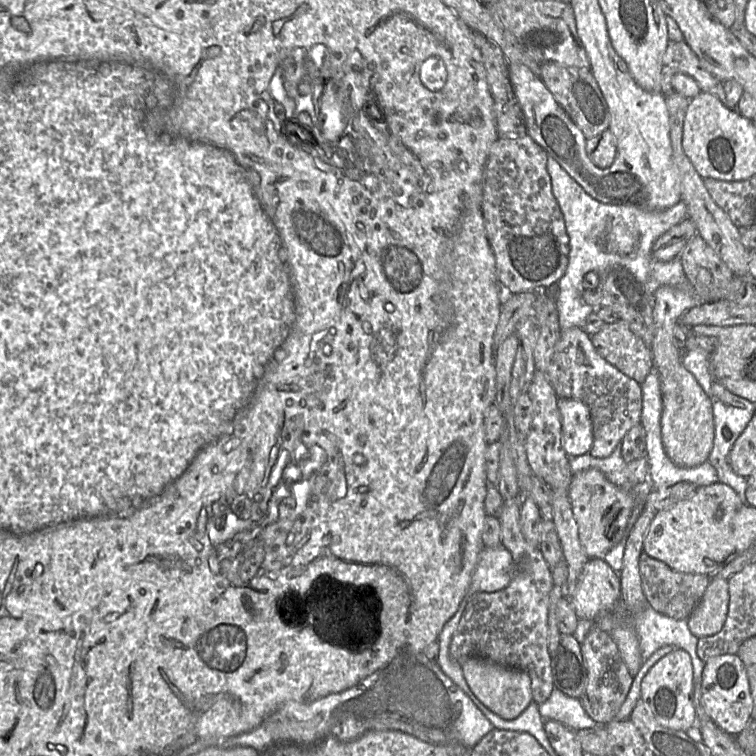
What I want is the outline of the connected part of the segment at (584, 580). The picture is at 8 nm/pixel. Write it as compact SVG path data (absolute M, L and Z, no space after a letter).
M589 559L573 595L568 598L578 619L595 620L619 606L619 575L603 559Z

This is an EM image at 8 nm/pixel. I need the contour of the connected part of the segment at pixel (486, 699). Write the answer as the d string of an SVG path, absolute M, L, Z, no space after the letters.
M481 657L468 658L462 663L462 669L474 695L503 719L515 719L532 702L531 679L523 670L502 666Z

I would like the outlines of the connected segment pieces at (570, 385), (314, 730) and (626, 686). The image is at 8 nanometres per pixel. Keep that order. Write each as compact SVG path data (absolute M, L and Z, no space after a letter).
M580 327L560 330L546 376L558 398L576 399L590 410L593 443L590 455L606 458L625 434L641 423L642 390L639 383L608 363L595 349L591 336Z
M405 652L342 692L327 695L311 703L288 701L282 704L253 730L222 740L221 747L251 747L262 753L265 747L275 740L291 741L305 747L314 746L327 738L351 742L368 731L395 730L430 744L461 744L473 748L493 729L493 724L470 697L441 670L437 662L431 662L423 652Z
M594 626L580 644L587 669L587 685L581 704L586 713L599 725L606 725L614 719L632 686L630 675L611 633Z

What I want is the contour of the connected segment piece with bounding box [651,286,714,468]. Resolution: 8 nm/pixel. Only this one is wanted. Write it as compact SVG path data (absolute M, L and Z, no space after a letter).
M661 286L654 293L654 322L655 337L651 345L653 369L658 373L662 392L663 410L661 416L661 437L666 455L678 467L692 468L708 462L714 440L714 417L712 404L694 376L682 364L680 351L673 343L675 325L680 322L681 316L691 308L702 303L697 295L690 295L672 286Z

